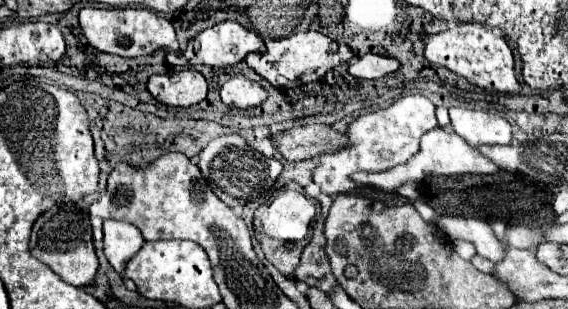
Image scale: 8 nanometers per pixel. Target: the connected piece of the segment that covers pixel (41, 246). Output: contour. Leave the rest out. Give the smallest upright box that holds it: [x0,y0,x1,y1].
[30,204,98,286]

